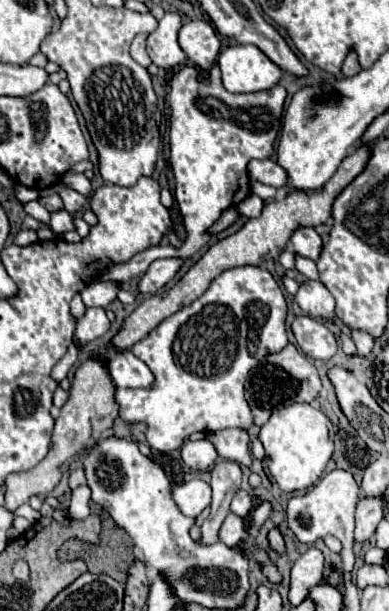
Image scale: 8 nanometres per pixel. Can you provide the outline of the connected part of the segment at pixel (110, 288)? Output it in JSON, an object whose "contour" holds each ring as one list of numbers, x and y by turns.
{"contour":[[94,281,86,285,86,289,80,293,86,307,108,307,120,291,120,283,116,281]]}

